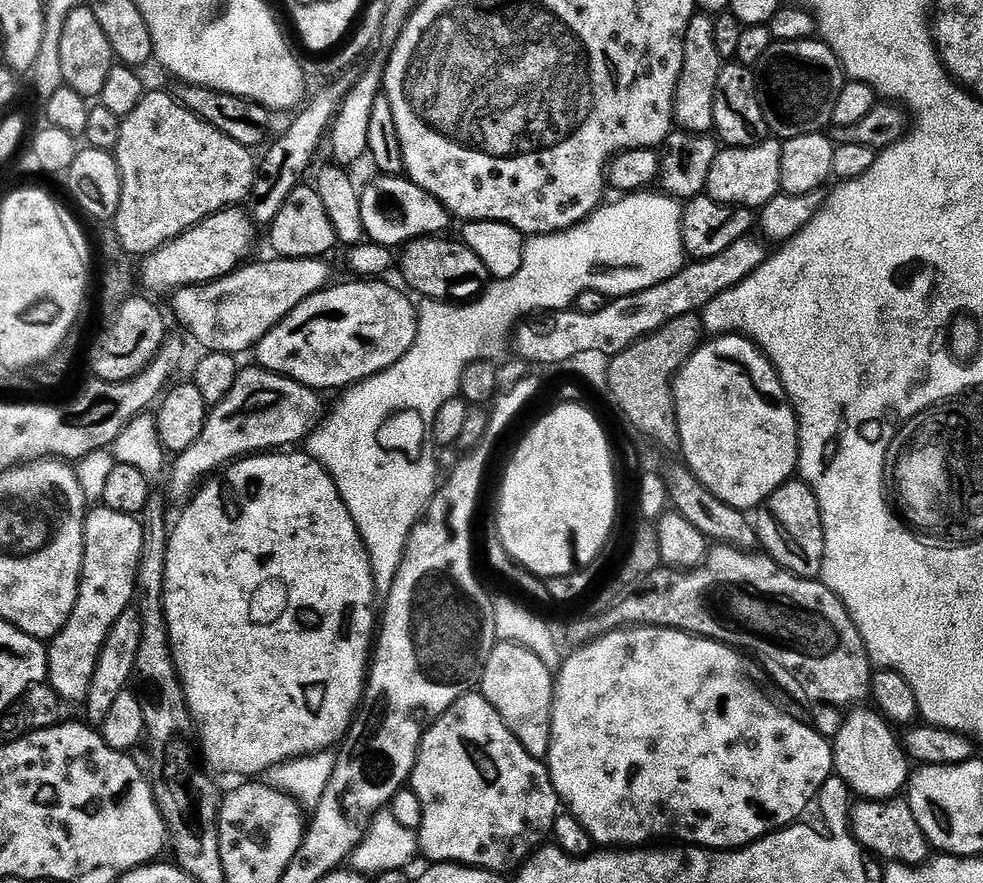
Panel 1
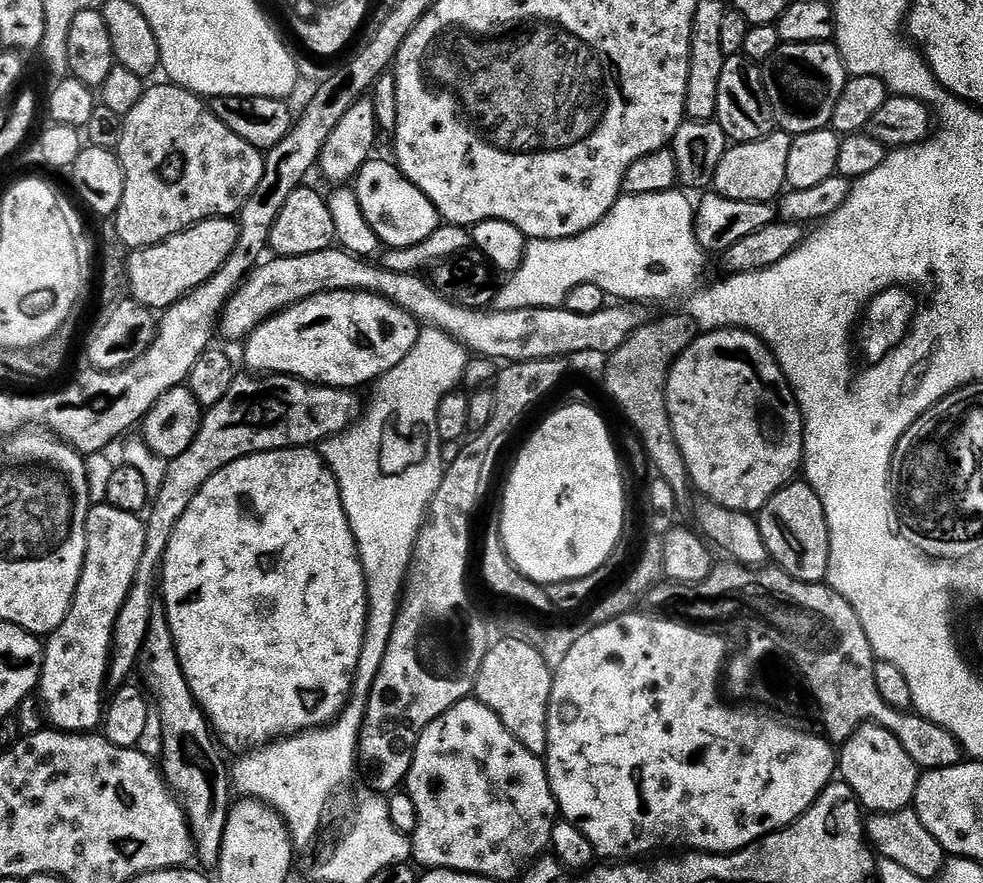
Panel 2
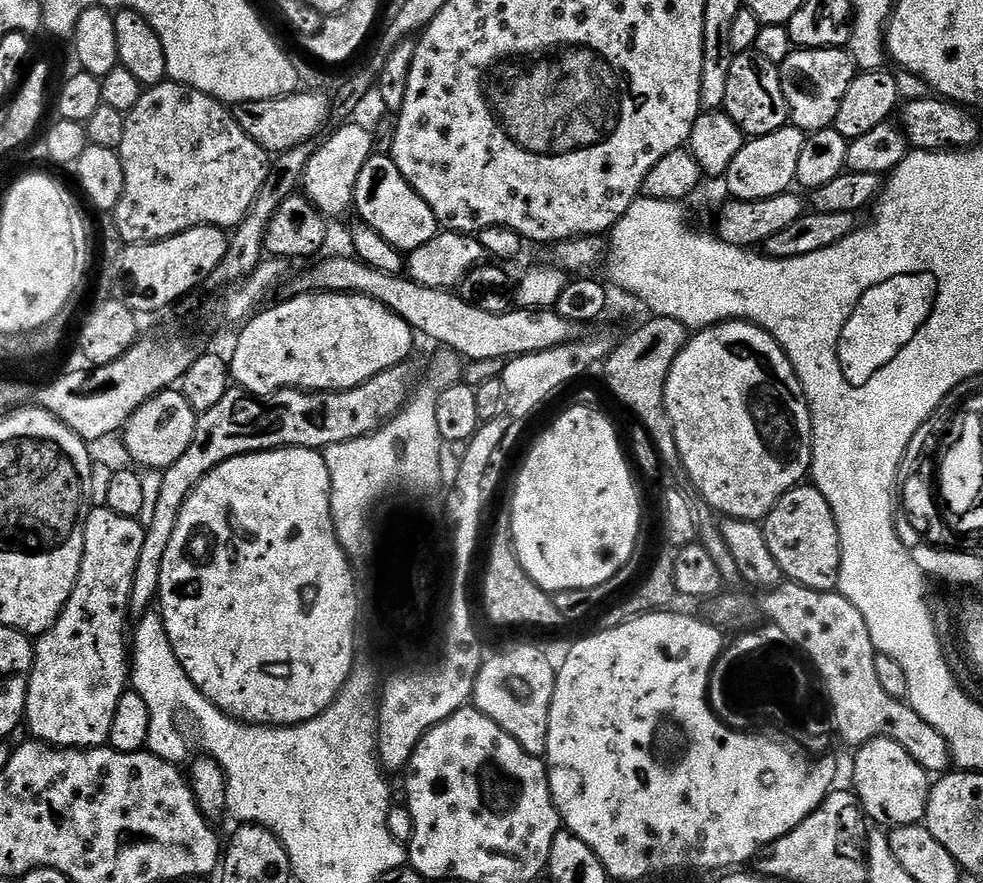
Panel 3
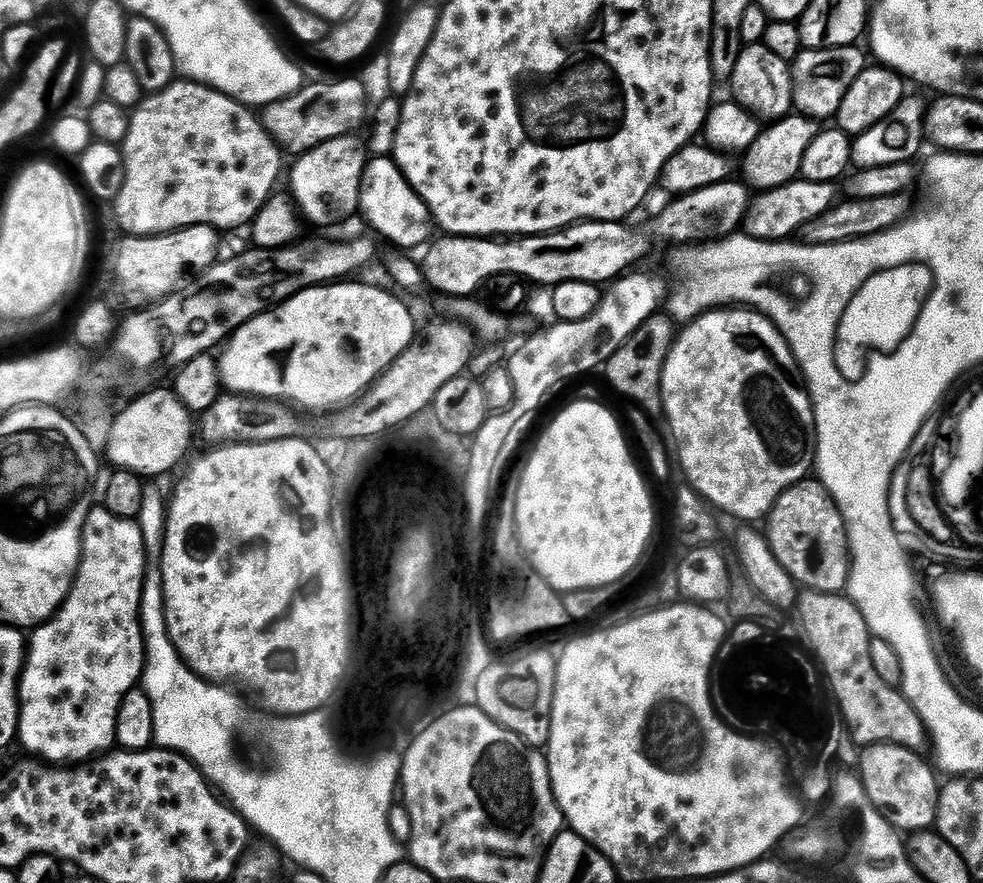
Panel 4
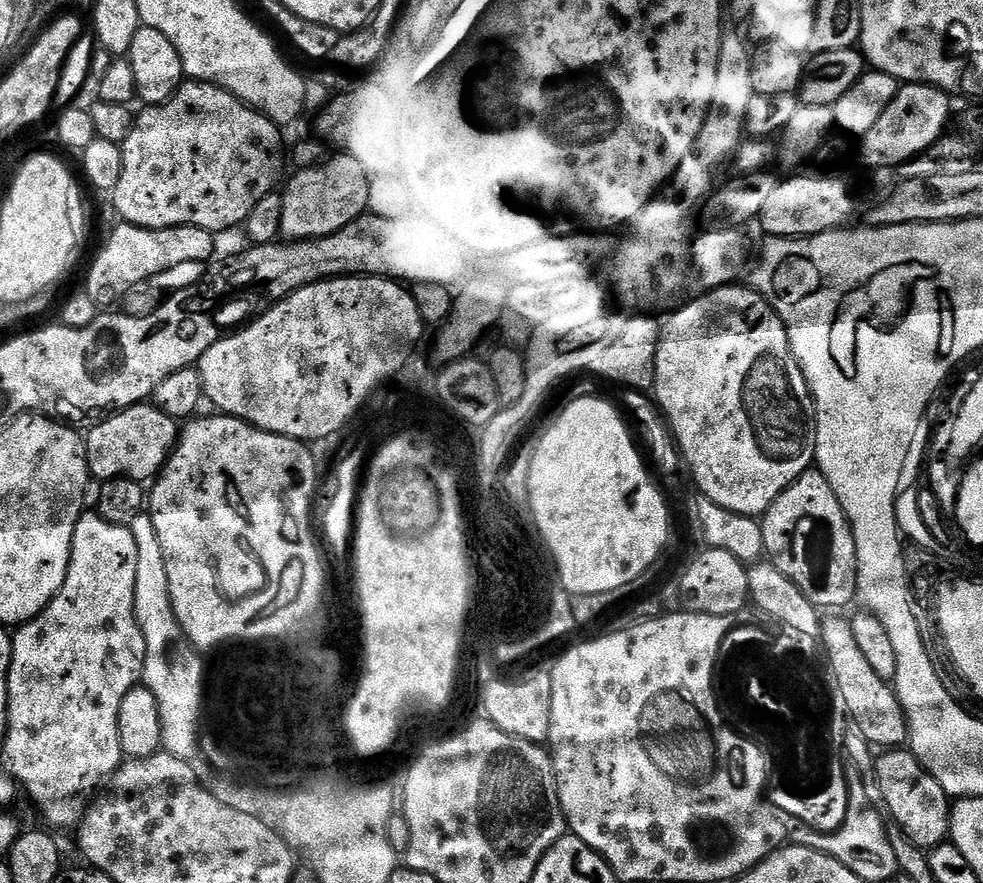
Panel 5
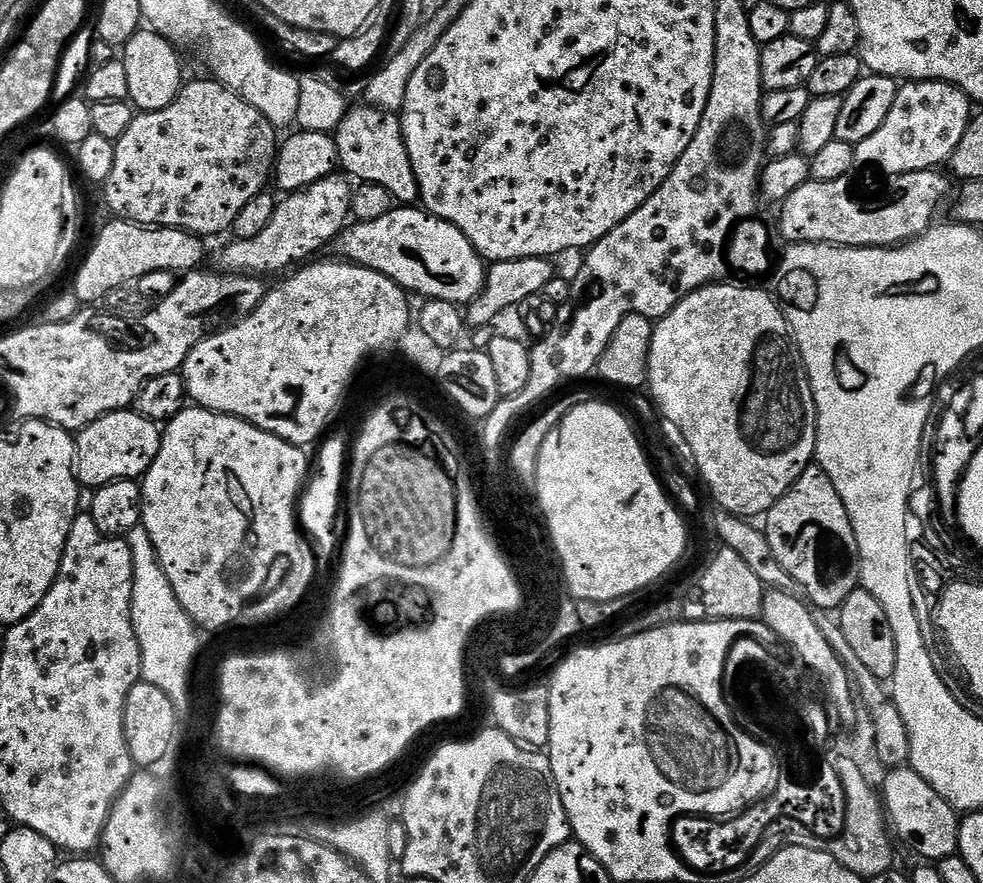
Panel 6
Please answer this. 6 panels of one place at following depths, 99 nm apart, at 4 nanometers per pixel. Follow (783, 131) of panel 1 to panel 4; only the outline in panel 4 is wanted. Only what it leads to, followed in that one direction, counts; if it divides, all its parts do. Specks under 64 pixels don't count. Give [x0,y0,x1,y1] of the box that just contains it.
[790,46,865,122]

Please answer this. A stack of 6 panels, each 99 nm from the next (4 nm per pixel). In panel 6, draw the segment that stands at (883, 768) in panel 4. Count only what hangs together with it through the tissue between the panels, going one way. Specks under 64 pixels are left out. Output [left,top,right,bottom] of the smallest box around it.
[882,766,961,862]

